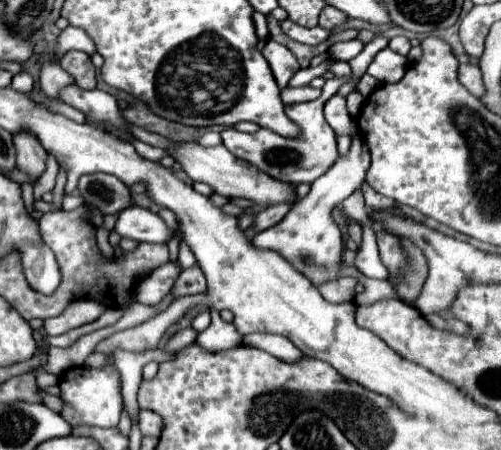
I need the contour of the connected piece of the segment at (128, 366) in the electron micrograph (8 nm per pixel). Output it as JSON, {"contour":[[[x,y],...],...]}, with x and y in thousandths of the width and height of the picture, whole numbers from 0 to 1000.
{"contour":[[[317,773],[285,780],[285,784],[257,784],[257,780],[234,776],[230,793],[234,793],[238,829],[242,829],[242,842],[246,842],[246,887],[250,887],[253,922],[261,927],[261,936],[273,936],[273,927],[277,927],[273,864],[277,864],[277,829],[281,829],[285,811],[297,807],[297,802],[311,802],[315,807],[341,802],[341,798],[353,793],[353,784],[325,780]]]}

